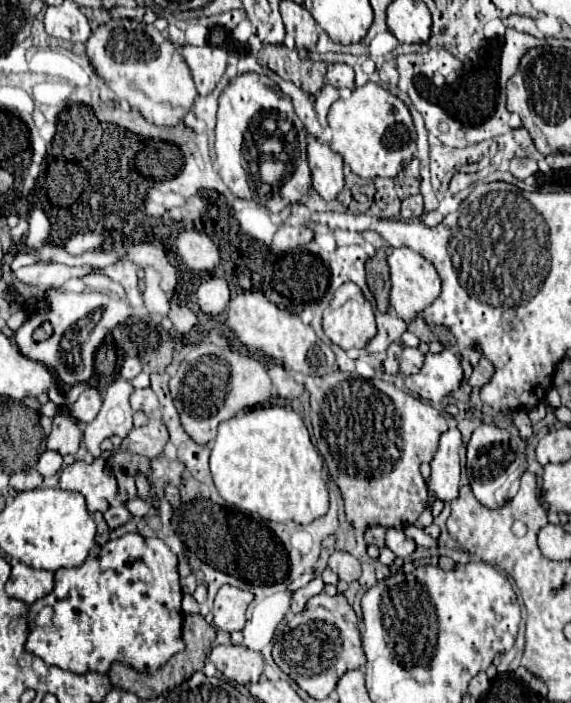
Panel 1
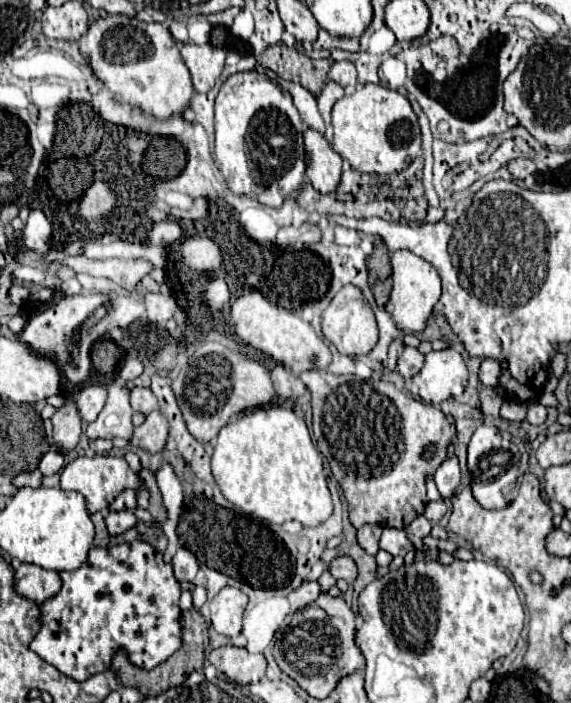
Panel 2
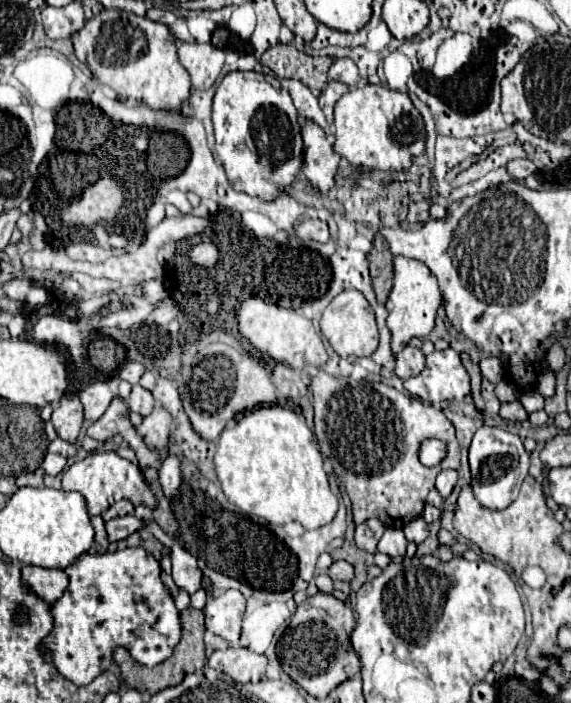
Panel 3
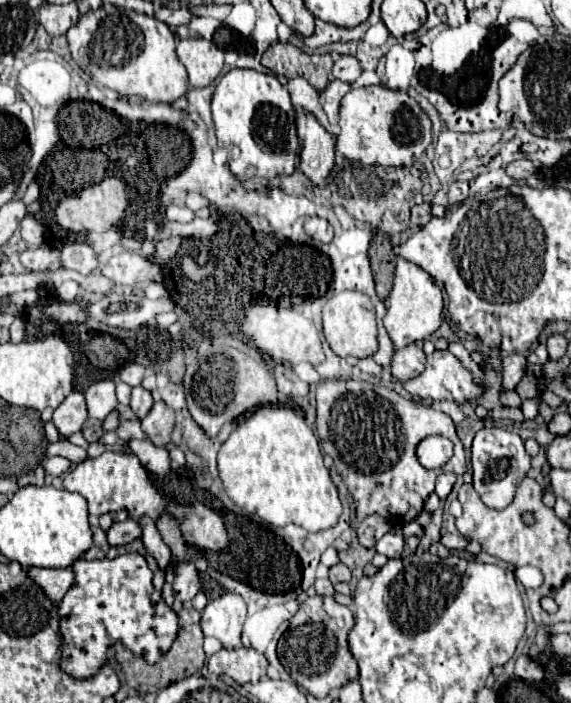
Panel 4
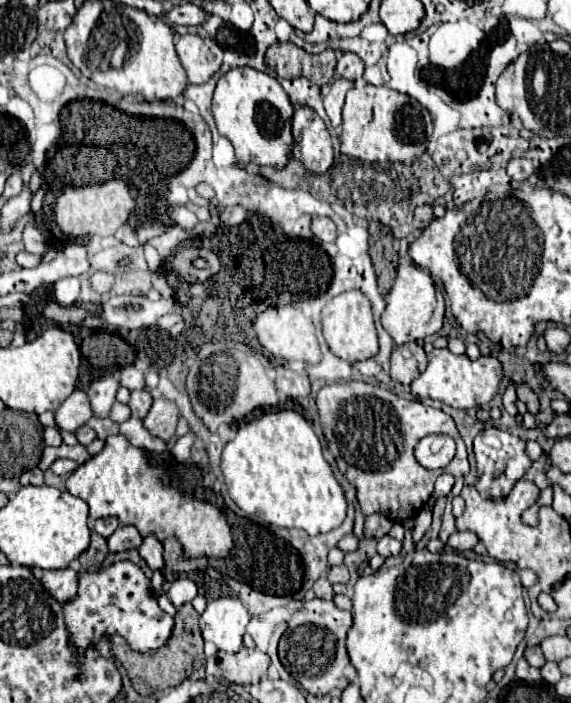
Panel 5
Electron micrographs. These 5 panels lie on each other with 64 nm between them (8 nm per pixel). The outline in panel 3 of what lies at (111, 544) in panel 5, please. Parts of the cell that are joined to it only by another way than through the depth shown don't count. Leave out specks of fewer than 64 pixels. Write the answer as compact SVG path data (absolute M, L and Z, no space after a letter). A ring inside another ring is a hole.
M134 514L116 516L116 518L106 522L106 530L108 530L108 540L110 542L124 540L124 538L128 538L132 532L136 532L140 528L142 528L142 522Z

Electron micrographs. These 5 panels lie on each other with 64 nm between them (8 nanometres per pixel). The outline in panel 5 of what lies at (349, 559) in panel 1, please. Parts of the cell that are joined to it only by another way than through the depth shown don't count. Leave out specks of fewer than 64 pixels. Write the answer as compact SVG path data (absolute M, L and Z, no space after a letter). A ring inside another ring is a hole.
M340 564L340 566L332 566L330 568L330 574L328 574L328 580L332 582L332 584L336 584L336 582L348 582L350 580L350 574L348 574L348 568L344 566L344 564Z

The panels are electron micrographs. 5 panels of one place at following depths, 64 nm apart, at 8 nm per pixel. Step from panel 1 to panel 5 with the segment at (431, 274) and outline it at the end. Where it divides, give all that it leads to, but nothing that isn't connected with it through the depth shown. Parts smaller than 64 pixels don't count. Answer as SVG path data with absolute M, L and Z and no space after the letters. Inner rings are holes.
M400 264L392 290L386 296L386 310L382 314L382 326L392 336L392 340L402 346L406 342L424 340L442 328L444 320L444 296L434 286L428 272L414 264Z

